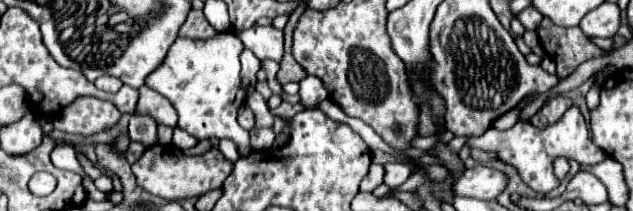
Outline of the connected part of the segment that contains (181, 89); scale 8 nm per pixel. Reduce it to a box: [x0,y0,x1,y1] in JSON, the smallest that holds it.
[146,33,250,157]

